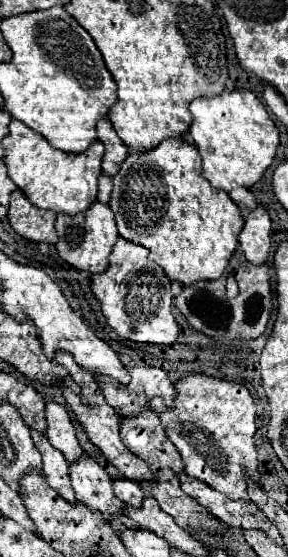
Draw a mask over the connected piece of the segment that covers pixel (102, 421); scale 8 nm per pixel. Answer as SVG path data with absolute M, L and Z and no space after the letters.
M61 355L61 359L57 359L57 363L59 363L59 365L63 365L63 367L69 371L71 379L79 385L81 393L75 393L75 391L73 391L73 389L69 389L67 385L61 385L63 397L65 397L65 401L69 403L69 407L73 409L73 413L75 413L75 417L77 417L79 425L85 429L85 433L87 433L89 441L91 441L91 443L93 443L93 445L95 445L95 447L105 455L107 463L109 463L109 465L113 465L113 467L117 467L117 469L121 471L121 475L123 475L125 479L129 479L129 481L135 481L135 483L155 481L155 475L149 471L147 463L145 463L145 461L141 461L137 455L133 455L133 453L131 453L131 451L121 443L121 437L119 437L121 417L119 417L119 415L117 415L117 411L113 411L113 407L109 407L109 403L105 401L105 397L103 397L103 393L101 393L101 389L99 389L97 379L95 379L93 375L89 375L87 371L81 371L81 367L77 367L77 365L73 363L73 359L69 359L69 355Z

